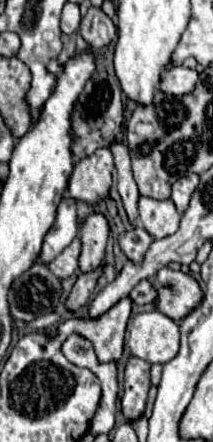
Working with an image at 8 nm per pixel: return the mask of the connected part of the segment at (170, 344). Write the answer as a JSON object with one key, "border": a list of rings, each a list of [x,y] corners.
{"border":[[[160,311],[138,313],[128,323],[128,347],[134,357],[164,365],[178,353],[178,325]]]}

